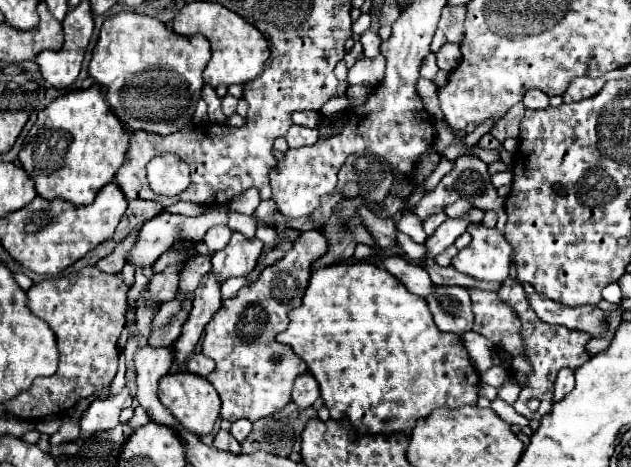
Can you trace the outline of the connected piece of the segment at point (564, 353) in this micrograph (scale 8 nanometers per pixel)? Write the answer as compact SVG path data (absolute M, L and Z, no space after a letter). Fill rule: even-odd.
M507 279L501 287L501 293L499 293L501 301L505 301L513 311L515 315L521 319L521 339L523 339L523 355L529 359L531 363L531 369L533 373L529 375L525 387L521 389L521 395L519 395L519 401L513 405L517 409L517 413L525 415L527 419L541 419L545 413L549 413L551 405L553 405L553 381L557 377L557 373L561 369L577 369L579 365L583 365L587 359L589 359L589 353L585 349L587 341L591 339L589 333L583 333L583 331L577 331L577 329L567 329L567 327L559 327L559 325L545 325L535 313L533 309L529 309L529 303L525 301L525 291L523 287L517 283L517 279ZM537 397L541 401L541 407L533 413L527 409L527 401Z

